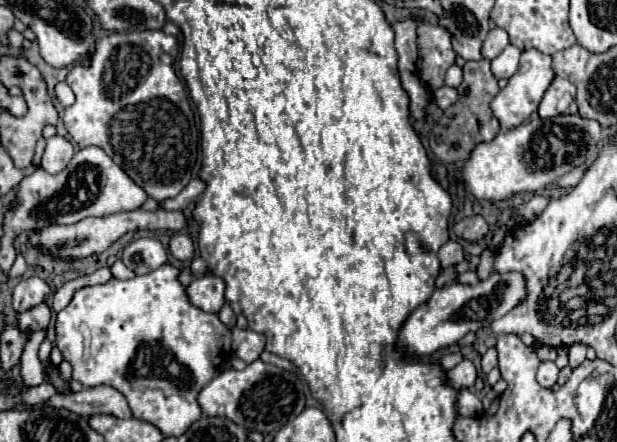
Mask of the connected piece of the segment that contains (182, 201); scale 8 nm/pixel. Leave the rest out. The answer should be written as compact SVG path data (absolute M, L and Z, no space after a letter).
M194 177L180 195L176 195L174 199L166 199L160 207L164 207L164 209L184 209L202 195L204 187L206 187L206 183L200 177Z

